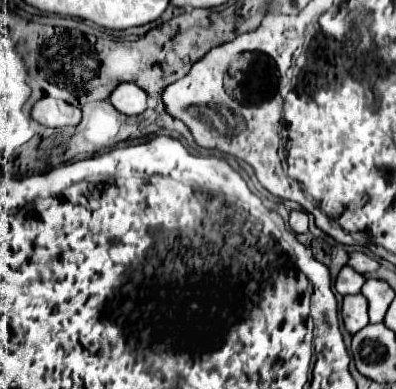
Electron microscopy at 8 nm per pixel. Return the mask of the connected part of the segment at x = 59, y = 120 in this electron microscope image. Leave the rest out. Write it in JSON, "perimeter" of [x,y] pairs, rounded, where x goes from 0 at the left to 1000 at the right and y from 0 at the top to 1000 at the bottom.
{"perimeter":[[[109,249],[78,280],[78,306],[114,326],[159,326],[194,321],[205,306],[205,285],[164,260]]]}

